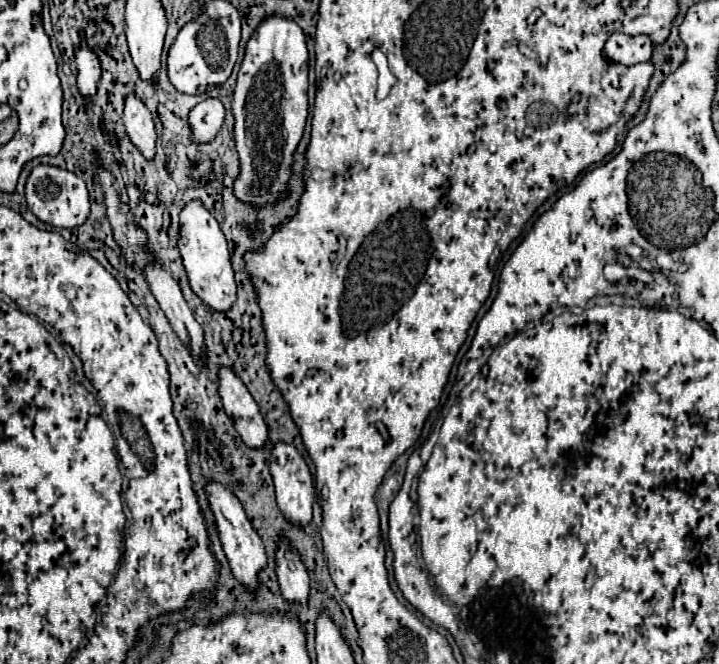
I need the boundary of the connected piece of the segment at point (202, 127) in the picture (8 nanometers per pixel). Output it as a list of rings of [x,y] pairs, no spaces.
[[[208,98],[201,101],[199,105],[195,105],[193,111],[189,113],[193,141],[197,143],[211,141],[221,129],[223,117],[225,117],[225,107],[217,98]]]

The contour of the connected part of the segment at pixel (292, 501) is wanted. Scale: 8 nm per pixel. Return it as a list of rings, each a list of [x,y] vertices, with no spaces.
[[[275,445],[273,449],[273,457],[271,457],[271,475],[275,481],[275,493],[277,493],[277,505],[281,509],[281,513],[285,515],[287,521],[305,527],[311,521],[313,515],[313,501],[315,501],[315,487],[313,487],[313,479],[311,473],[307,469],[305,459],[297,453],[297,449],[293,445]]]

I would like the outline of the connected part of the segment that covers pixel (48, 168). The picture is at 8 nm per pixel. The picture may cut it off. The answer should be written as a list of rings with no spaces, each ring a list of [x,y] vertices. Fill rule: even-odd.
[[[37,165],[27,177],[25,183],[25,199],[29,209],[37,219],[41,219],[47,225],[53,227],[77,227],[83,225],[89,217],[89,193],[85,187],[85,181],[77,177],[75,173],[53,167],[53,165]]]

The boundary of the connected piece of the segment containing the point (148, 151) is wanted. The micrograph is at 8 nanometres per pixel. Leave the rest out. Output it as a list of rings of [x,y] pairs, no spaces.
[[[135,93],[125,97],[123,125],[125,125],[127,135],[133,141],[133,145],[145,157],[153,157],[155,155],[155,141],[157,141],[153,117],[151,117],[151,111],[143,105],[143,101]]]

